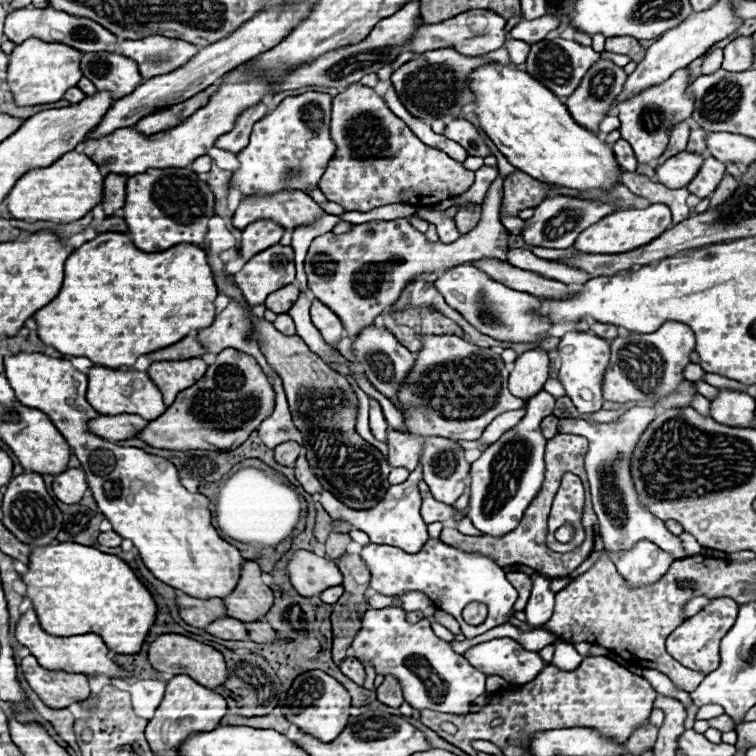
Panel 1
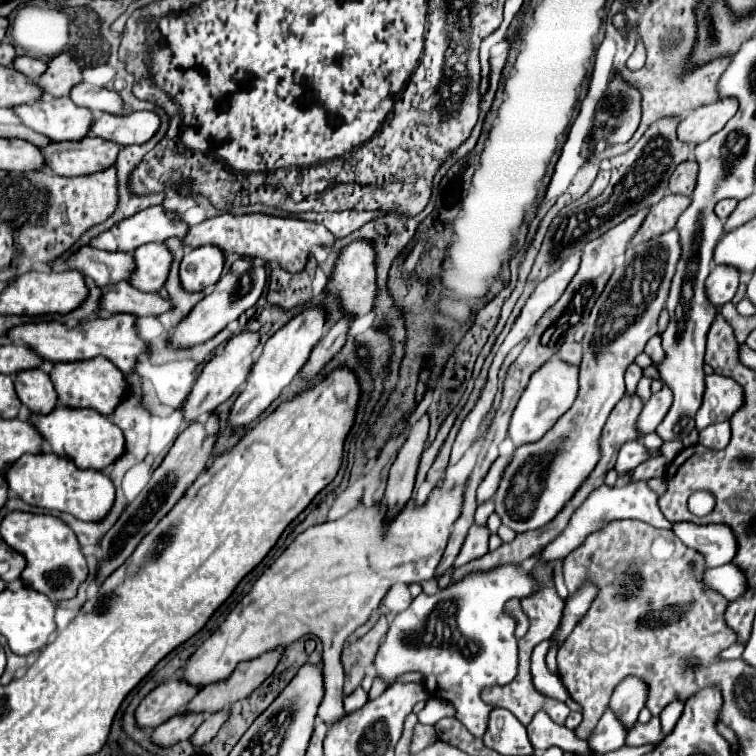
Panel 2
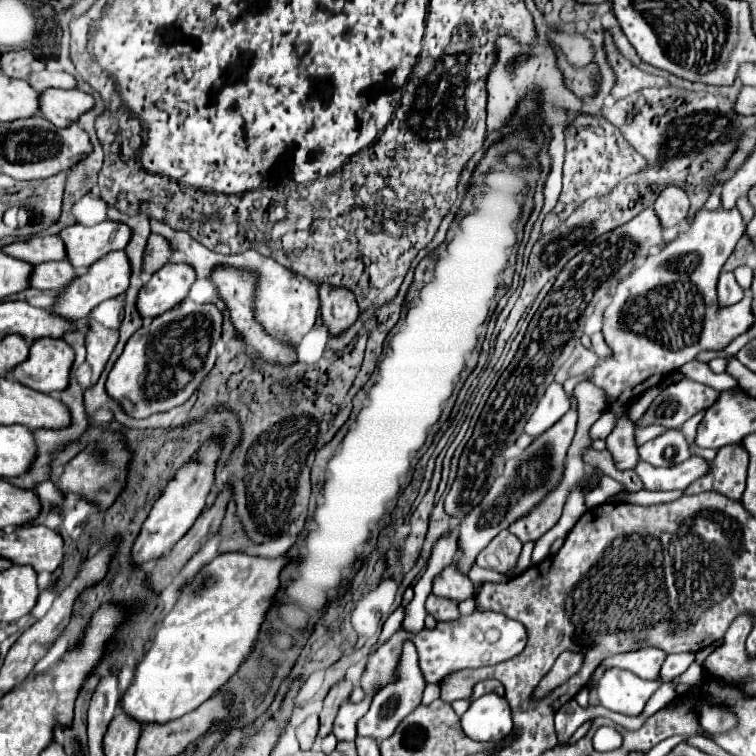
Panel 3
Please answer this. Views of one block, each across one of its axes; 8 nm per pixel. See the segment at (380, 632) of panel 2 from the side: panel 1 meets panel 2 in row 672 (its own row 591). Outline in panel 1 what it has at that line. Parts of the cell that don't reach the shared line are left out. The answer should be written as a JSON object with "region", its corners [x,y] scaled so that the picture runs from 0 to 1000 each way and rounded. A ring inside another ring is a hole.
{"region":[[[452,733],[447,738],[447,751],[455,759],[455,786],[442,799],[439,807],[439,873],[450,878],[458,870],[458,862],[476,831],[476,820],[481,815],[481,783],[489,772],[489,754],[479,743],[474,733]]]}

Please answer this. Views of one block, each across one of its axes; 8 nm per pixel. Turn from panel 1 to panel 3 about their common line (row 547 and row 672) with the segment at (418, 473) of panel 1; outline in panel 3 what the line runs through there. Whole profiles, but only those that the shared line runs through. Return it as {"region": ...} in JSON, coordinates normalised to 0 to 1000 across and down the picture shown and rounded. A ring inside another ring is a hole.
{"region":[[[534,847],[532,852],[532,865],[524,881],[524,899],[503,907],[495,921],[492,921],[492,931],[489,939],[484,942],[484,947],[479,950],[479,955],[474,955],[474,974],[489,974],[497,979],[508,979],[516,974],[516,968],[521,968],[521,963],[526,960],[526,955],[540,947],[556,929],[558,929],[558,915],[563,910],[563,899],[561,892],[553,881],[553,862],[545,847]]]}

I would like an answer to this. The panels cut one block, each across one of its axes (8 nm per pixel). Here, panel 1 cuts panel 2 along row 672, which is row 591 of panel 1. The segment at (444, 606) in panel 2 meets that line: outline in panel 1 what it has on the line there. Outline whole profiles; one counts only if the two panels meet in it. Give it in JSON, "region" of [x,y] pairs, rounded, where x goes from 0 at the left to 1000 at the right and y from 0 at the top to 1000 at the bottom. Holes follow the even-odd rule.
{"region":[[[566,714],[561,725],[550,733],[537,733],[521,722],[484,720],[476,735],[492,757],[492,767],[489,767],[492,780],[508,788],[524,788],[540,780],[561,783],[574,796],[577,804],[598,812],[608,823],[611,839],[616,844],[635,841],[675,820],[677,802],[680,802],[685,783],[680,783],[680,775],[669,767],[669,757],[653,741],[643,735],[616,733],[611,728],[590,722],[582,714]],[[619,796],[640,796],[646,802],[646,817],[638,825],[622,828],[611,820],[611,807]]]}

